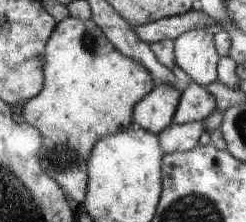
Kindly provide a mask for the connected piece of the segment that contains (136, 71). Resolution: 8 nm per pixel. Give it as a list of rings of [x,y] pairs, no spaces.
[[[68,16],[59,21],[47,41],[45,61],[46,83],[36,97],[25,103],[23,115],[31,126],[36,126],[40,133],[44,133],[43,168],[48,169],[48,173],[52,173],[56,181],[60,181],[68,197],[81,206],[87,195],[88,159],[96,143],[101,137],[123,132],[134,126],[135,105],[152,91],[156,81],[144,64],[120,53],[92,18],[82,20]]]

